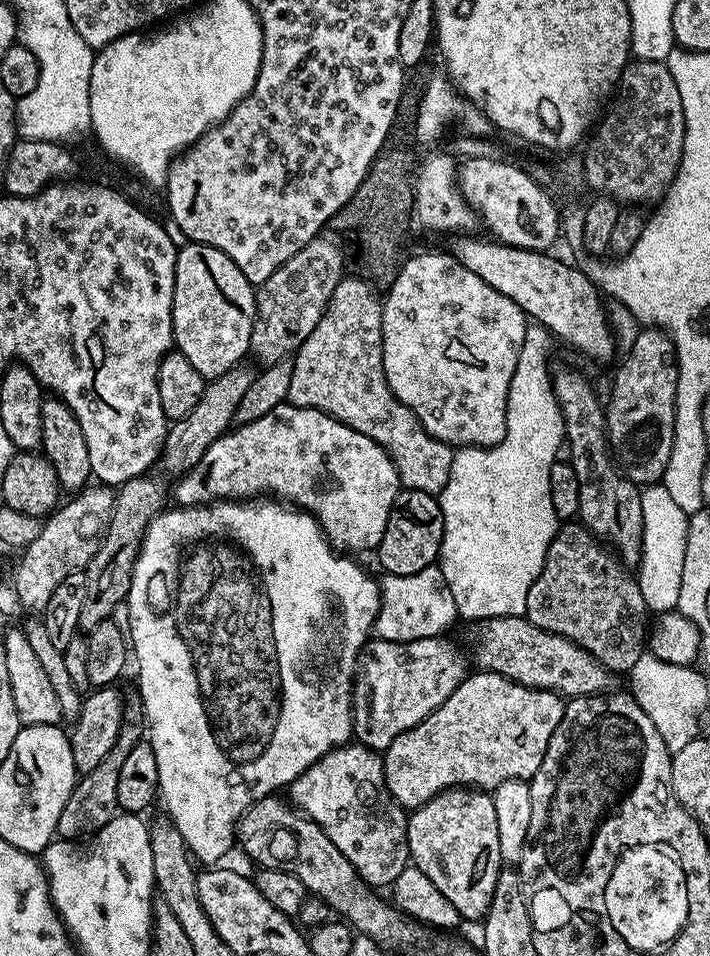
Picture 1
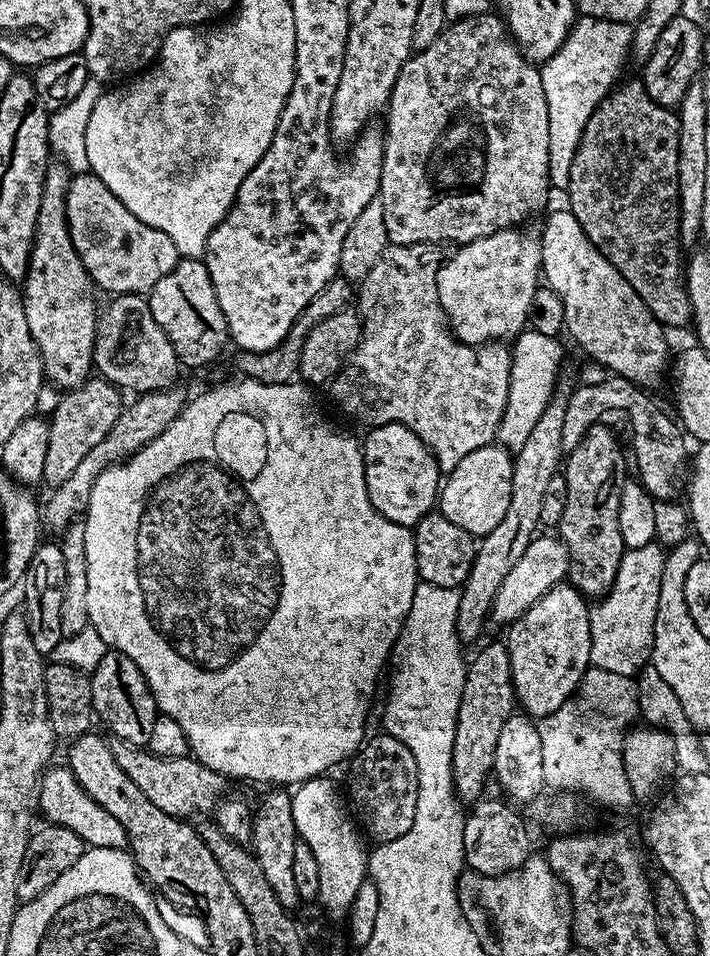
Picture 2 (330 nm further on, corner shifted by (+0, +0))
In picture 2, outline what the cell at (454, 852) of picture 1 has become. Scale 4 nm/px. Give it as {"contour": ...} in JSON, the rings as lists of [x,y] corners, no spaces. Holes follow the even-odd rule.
{"contour":[[[507,643],[486,645],[473,660],[471,657],[467,670],[466,682],[462,686],[462,702],[458,706],[458,722],[454,730],[452,777],[457,797],[461,801],[472,802],[483,793],[480,791],[483,790],[484,783],[490,780],[494,750],[498,750],[498,737],[502,735],[502,726],[506,726],[506,722],[514,715],[518,701],[516,687],[512,684]]]}

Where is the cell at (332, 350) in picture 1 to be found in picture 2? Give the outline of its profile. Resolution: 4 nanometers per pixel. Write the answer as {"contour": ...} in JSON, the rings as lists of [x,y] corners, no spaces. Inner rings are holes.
{"contour":[[[434,244],[391,245],[364,280],[359,281],[360,343],[351,353],[347,367],[331,381],[330,389],[341,410],[367,426],[404,424],[414,430],[414,434],[422,438],[424,445],[436,457],[441,473],[447,474],[466,454],[497,439],[500,420],[504,417],[508,401],[512,357],[509,349],[500,348],[504,346],[499,343],[473,346],[457,340],[450,331],[438,298],[436,275],[440,272],[442,256],[436,251],[438,248]]]}

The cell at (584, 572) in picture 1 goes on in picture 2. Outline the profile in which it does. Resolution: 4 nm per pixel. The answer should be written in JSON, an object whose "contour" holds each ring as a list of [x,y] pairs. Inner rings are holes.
{"contour":[[[602,427],[589,428],[581,444],[566,456],[562,468],[568,493],[564,496],[564,513],[558,525],[558,536],[568,551],[571,583],[588,598],[600,598],[611,591],[620,559],[626,551],[619,532],[618,516],[630,464],[628,460],[628,464],[624,461],[624,452],[612,437],[611,430]]]}

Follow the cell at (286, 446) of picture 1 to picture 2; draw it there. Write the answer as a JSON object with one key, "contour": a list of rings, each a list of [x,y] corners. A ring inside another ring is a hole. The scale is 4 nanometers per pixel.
{"contour":[[[377,424],[371,429],[368,437],[363,437],[362,451],[364,453],[364,477],[370,494],[370,502],[376,507],[381,516],[390,522],[405,526],[414,526],[422,517],[433,511],[438,500],[442,485],[442,473],[436,464],[436,457],[404,424]]]}

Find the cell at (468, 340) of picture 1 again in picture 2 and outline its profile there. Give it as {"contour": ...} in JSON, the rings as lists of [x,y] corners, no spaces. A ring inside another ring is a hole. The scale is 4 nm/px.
{"contour":[[[519,231],[493,232],[492,235],[472,240],[469,244],[461,244],[449,260],[447,257],[441,263],[440,272],[436,275],[440,309],[457,340],[473,346],[500,342],[503,341],[503,336],[515,337],[529,323],[532,299],[542,280],[540,242],[535,235],[519,236],[516,232]]]}

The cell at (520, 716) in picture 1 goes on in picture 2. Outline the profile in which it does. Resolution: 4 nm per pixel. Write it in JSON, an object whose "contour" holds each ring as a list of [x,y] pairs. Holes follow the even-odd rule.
{"contour":[[[561,582],[554,585],[534,607],[528,609],[527,612],[523,612],[518,619],[512,621],[510,627],[507,629],[507,632],[509,632],[508,637],[506,637],[506,643],[508,645],[508,657],[510,658],[510,670],[512,671],[512,684],[516,687],[516,698],[519,707],[523,709],[529,717],[543,718],[554,714],[559,708],[565,707],[565,705],[577,695],[580,680],[583,678],[586,669],[588,669],[592,663],[592,659],[590,658],[590,618],[588,617],[590,608],[589,605],[586,606],[584,603],[586,603],[585,597],[581,595],[571,583]]]}

